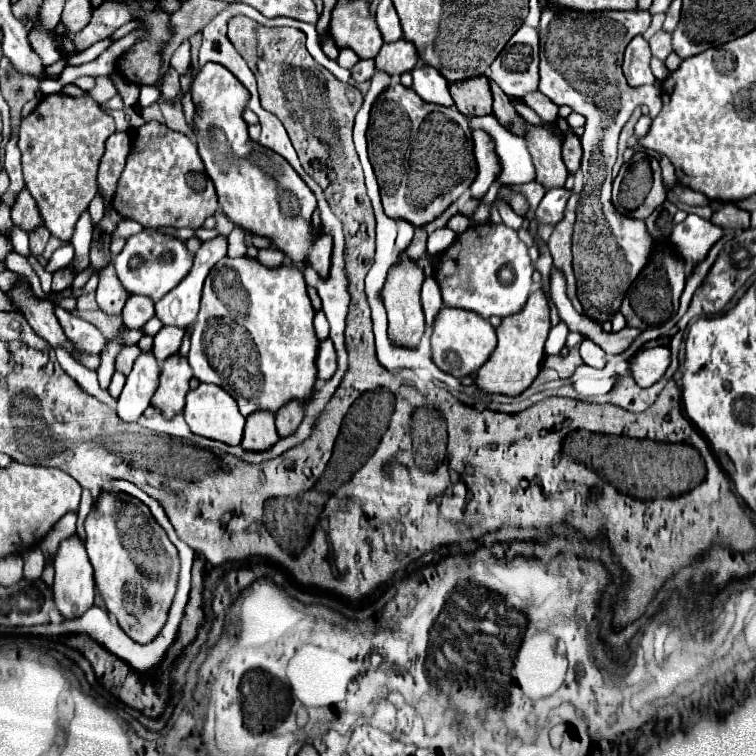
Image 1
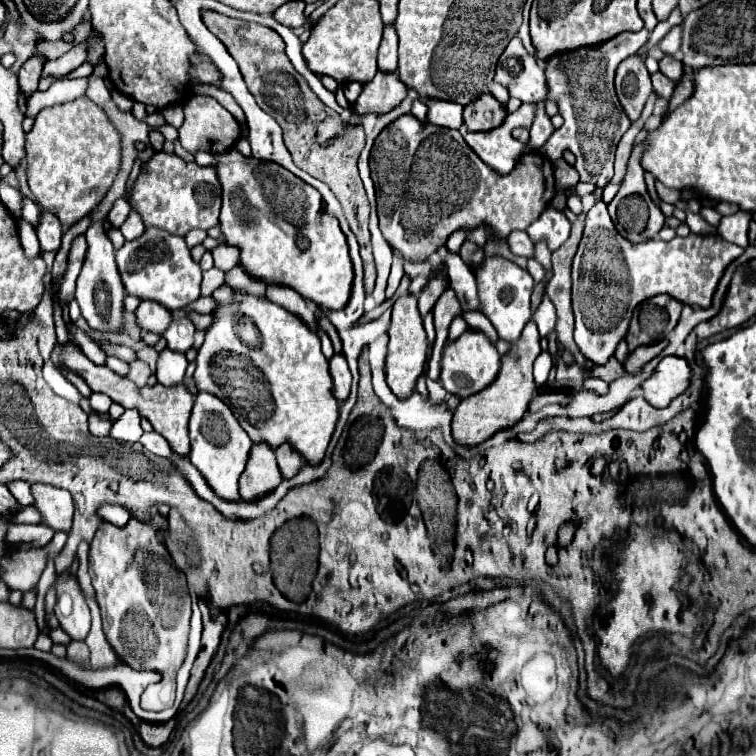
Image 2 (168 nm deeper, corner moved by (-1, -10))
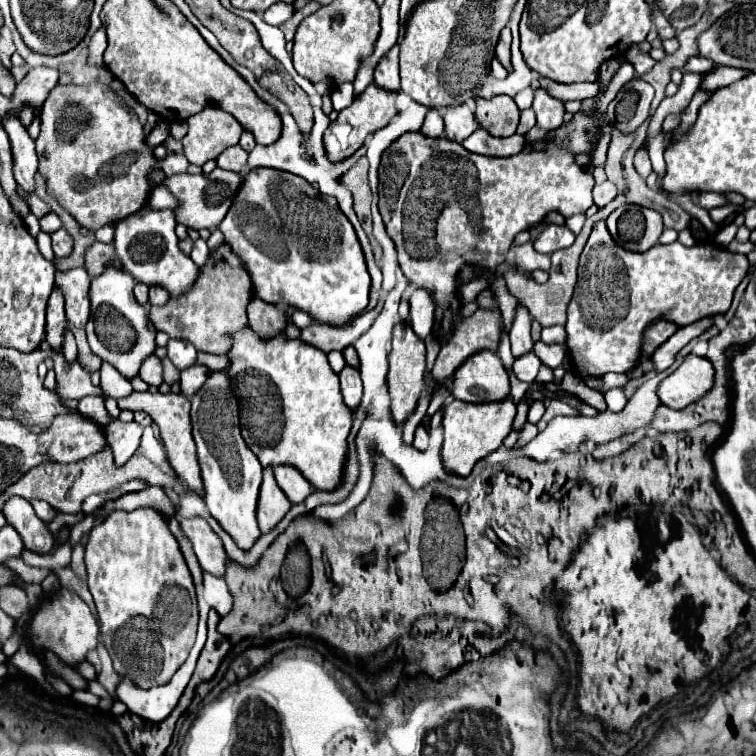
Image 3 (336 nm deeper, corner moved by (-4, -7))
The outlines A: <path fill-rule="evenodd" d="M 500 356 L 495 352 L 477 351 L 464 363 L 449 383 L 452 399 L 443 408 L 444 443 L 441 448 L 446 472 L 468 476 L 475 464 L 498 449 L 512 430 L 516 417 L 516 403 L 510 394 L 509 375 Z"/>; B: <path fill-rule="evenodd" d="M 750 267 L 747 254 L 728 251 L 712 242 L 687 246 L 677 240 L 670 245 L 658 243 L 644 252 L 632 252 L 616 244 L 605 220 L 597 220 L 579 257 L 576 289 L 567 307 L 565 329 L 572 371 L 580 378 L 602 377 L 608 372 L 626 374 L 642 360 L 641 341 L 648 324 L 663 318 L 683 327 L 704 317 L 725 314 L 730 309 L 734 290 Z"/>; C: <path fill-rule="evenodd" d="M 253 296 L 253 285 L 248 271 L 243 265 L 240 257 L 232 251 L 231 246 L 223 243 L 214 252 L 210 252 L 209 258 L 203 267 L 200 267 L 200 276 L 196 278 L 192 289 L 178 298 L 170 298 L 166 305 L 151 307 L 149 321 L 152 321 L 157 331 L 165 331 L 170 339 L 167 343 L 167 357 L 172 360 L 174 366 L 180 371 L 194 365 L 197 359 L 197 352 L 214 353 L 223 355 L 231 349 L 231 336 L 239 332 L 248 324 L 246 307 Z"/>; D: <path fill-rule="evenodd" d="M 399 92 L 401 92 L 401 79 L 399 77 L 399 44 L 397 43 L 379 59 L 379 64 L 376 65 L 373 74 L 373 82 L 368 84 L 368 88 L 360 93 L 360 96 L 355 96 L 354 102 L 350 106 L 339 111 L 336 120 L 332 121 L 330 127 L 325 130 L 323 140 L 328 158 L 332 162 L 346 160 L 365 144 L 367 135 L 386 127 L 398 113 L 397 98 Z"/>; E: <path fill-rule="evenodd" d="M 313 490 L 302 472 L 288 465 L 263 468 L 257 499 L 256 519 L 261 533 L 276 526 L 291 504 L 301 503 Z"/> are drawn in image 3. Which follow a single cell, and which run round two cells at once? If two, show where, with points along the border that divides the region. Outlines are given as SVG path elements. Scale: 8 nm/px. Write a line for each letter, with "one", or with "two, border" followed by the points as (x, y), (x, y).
A: two, border (508, 394), (504, 399), (485, 401), (483, 403), (473, 403), (455, 397), (452, 398)
B: one
C: two, border (170, 338), (178, 337), (187, 340), (197, 351)
D: two, border (372, 82), (378, 87), (398, 92)
E: two, border (272, 467), (272, 475), (275, 478), (276, 484), (291, 503)

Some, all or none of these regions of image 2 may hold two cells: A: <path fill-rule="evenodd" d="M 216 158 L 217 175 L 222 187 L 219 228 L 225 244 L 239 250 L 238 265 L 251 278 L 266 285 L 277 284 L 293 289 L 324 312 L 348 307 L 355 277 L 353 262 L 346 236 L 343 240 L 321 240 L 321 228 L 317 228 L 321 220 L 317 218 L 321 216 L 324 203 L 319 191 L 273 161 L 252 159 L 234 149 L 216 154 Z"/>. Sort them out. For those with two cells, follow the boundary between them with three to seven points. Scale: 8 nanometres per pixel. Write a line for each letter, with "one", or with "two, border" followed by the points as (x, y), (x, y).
A: one

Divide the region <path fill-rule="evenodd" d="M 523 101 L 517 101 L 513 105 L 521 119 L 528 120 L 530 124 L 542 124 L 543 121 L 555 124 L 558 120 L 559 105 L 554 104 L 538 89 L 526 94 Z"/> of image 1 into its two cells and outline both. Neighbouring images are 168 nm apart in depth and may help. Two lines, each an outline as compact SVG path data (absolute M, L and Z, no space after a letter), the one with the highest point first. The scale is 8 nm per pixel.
M538 89L532 93L526 94L526 96L523 97L523 101L523 103L530 106L544 122L555 124L558 120L559 105L554 104L548 96L542 94Z
M517 101L514 105L515 110L518 115L520 115L521 119L528 120L530 124L542 124L543 120L538 116L530 106L527 104L521 103Z

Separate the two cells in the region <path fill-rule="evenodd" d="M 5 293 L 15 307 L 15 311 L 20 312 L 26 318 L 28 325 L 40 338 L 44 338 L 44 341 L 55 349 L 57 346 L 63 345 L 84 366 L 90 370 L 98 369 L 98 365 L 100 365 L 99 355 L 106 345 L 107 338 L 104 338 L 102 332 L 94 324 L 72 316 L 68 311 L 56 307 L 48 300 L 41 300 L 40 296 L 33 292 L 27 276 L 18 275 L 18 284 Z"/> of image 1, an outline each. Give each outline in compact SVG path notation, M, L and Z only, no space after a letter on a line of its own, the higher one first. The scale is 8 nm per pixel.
M18 275L18 284L5 293L15 307L15 311L20 312L26 318L28 325L40 338L44 338L44 341L55 349L57 346L63 345L84 366L90 370L98 369L99 355L76 351L76 347L65 338L64 330L55 314L55 304L48 300L41 300L40 296L33 292L27 276Z
M55 307L55 314L64 330L65 338L76 347L76 351L92 355L101 354L107 338L104 338L94 324L72 316L63 308Z

